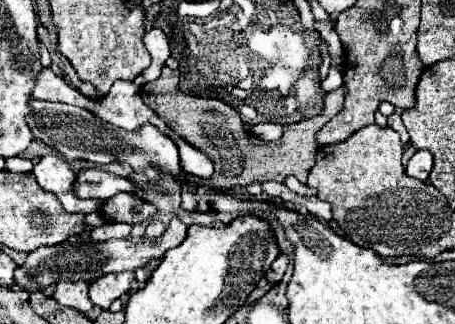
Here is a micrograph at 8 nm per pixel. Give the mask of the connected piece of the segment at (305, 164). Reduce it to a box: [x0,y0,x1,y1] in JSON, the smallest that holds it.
[140,66,346,190]

